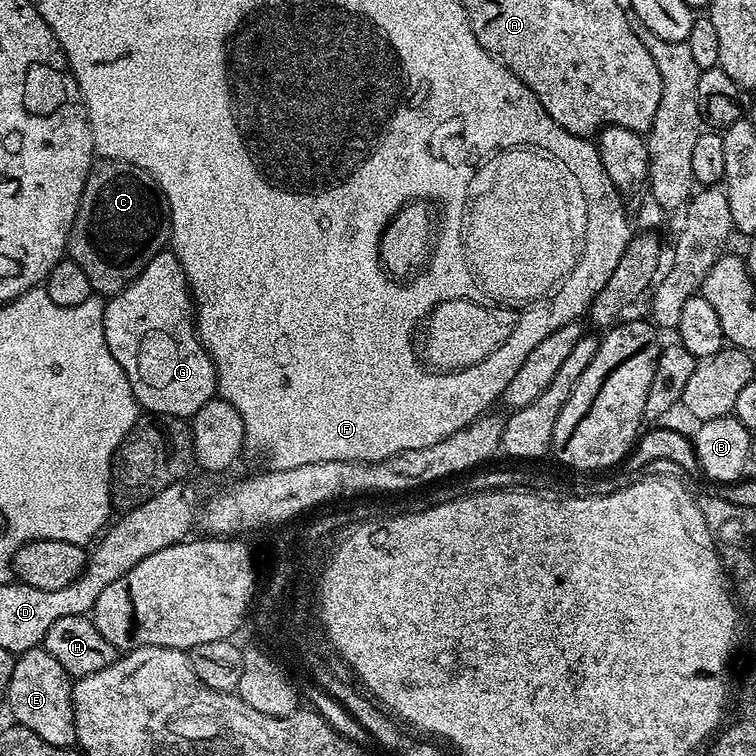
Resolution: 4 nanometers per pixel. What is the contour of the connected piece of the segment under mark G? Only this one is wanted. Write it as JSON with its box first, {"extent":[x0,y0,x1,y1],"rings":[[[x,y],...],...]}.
{"extent":[104,250,217,418],"rings":[[[171,250],[158,253],[117,296],[104,305],[104,333],[110,354],[122,366],[134,390],[137,405],[148,414],[191,418],[207,400],[217,395],[216,367],[196,333],[196,317],[188,279]]]}

